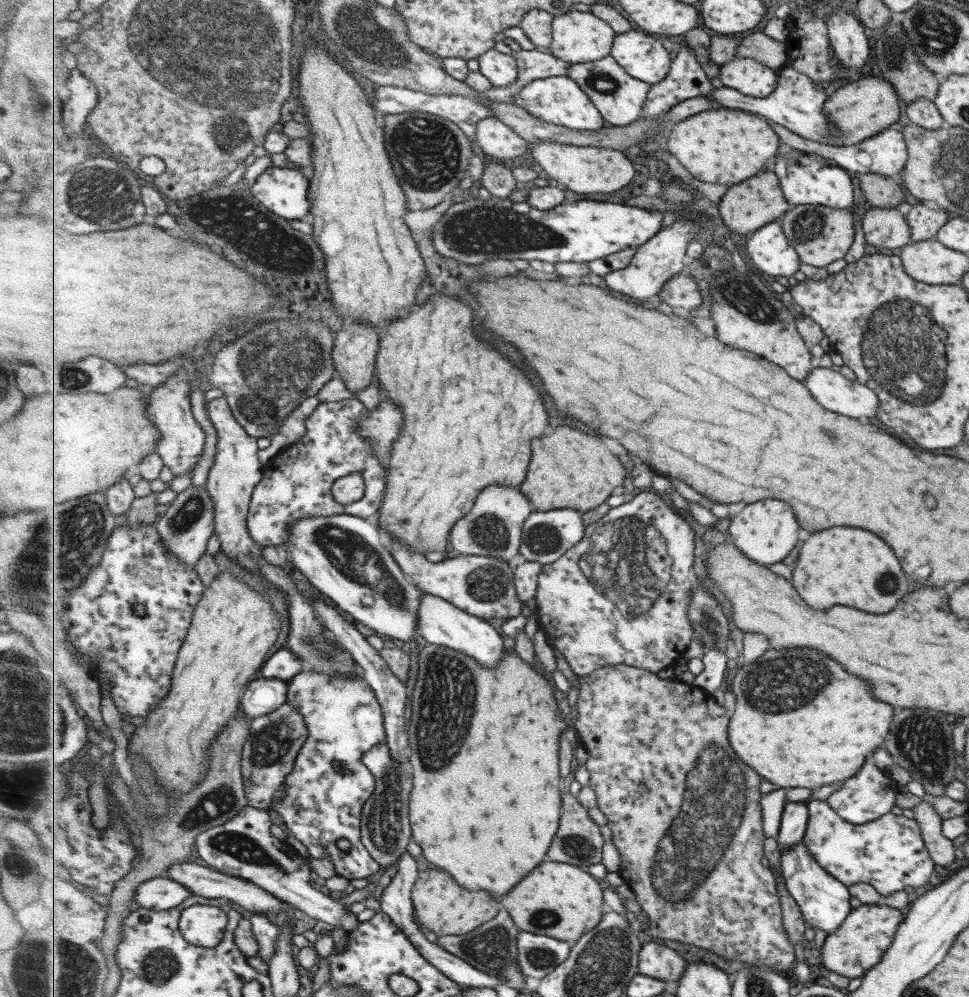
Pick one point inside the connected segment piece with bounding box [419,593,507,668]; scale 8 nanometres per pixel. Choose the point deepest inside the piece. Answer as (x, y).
(441, 623)

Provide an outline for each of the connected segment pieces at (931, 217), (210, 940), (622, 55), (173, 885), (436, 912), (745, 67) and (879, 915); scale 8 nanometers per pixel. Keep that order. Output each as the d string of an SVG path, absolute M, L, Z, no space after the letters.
M925 203L907 207L904 213L904 219L909 227L910 243L933 239L948 220L945 211Z
M199 904L182 912L180 930L192 945L215 948L226 937L229 921L229 915L221 907Z
M634 29L615 35L612 55L631 76L652 85L670 76L674 64L669 50L657 38Z
M155 877L142 882L135 895L137 907L149 910L169 910L180 906L193 896L186 886L171 880L169 877Z
M421 872L415 888L413 888L413 900L419 914L419 920L431 928L431 931L439 936L461 936L483 926L485 922L493 920L499 914L499 902L485 890L471 892L463 886L459 886L451 874L447 872Z
M736 57L723 63L720 80L727 87L751 97L765 98L778 87L780 71L757 62L754 58Z
M882 903L864 904L851 910L842 924L824 938L820 947L819 965L848 979L861 977L881 958L882 952L890 945L904 912Z

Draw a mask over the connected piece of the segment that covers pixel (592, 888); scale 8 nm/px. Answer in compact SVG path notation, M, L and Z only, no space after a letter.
M545 862L533 870L507 898L503 900L515 924L533 934L547 934L551 938L578 941L591 932L604 917L604 884L589 872L565 862Z

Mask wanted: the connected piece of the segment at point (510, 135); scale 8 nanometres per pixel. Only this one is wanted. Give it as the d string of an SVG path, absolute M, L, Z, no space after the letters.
M495 116L478 122L477 144L486 155L503 160L515 160L527 152L527 140Z

